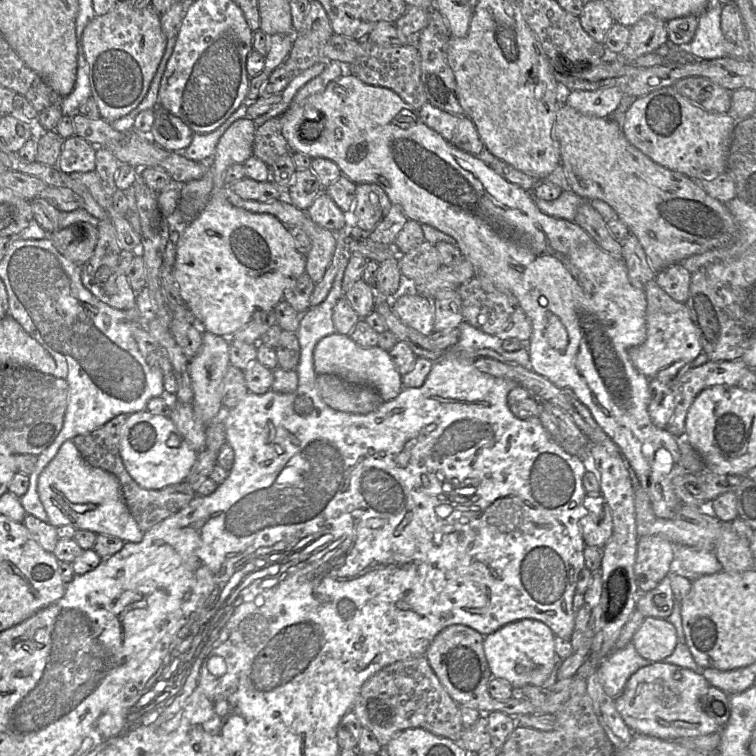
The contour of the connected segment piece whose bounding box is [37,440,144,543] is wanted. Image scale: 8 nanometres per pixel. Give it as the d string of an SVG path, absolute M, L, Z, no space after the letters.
M66 440L55 457L38 478L38 495L48 515L49 523L56 526L70 525L96 534L108 534L124 542L139 543L144 532L131 514L118 478L99 467L90 465L80 454L72 440Z

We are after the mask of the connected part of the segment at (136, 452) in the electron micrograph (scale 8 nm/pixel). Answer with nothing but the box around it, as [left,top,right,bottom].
[120,410,198,489]

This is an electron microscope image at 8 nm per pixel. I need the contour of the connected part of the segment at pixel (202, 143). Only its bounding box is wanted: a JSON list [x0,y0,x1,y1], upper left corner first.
[176,103,248,162]

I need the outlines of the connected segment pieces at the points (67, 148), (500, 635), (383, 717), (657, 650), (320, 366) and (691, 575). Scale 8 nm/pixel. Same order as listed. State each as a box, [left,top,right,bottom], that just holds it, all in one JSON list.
[[57,135,96,174],[484,618,556,690],[352,655,491,753],[632,617,678,662],[313,332,403,402],[674,546,723,582]]

